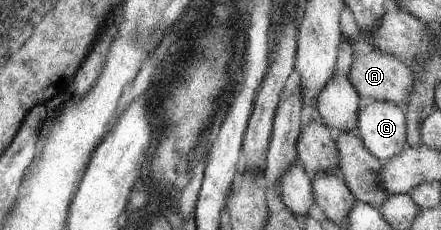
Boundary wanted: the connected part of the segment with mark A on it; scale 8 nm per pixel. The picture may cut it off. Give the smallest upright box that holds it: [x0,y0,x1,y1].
[347,47,413,107]

